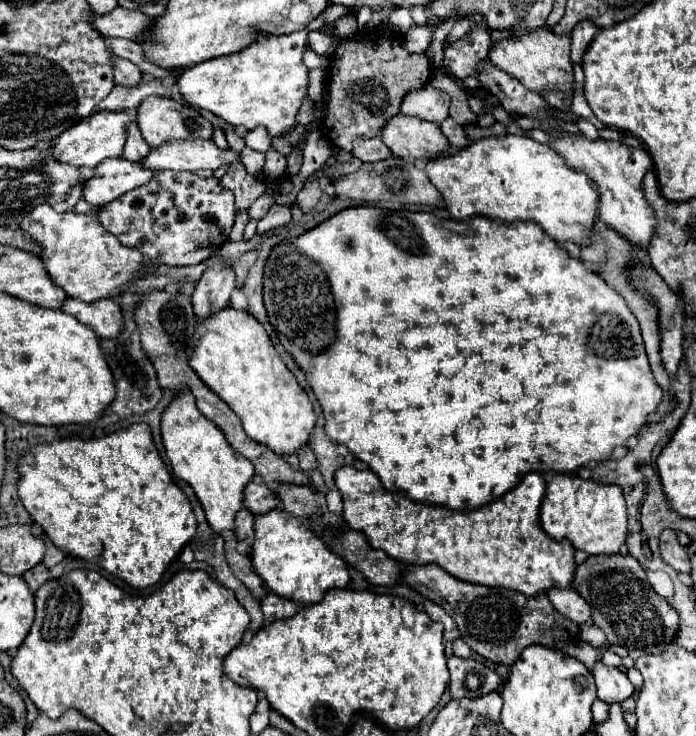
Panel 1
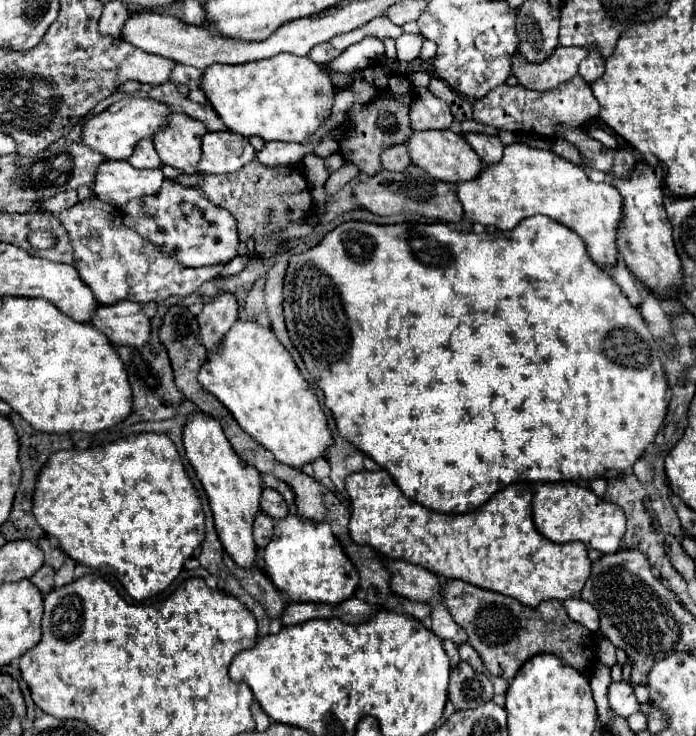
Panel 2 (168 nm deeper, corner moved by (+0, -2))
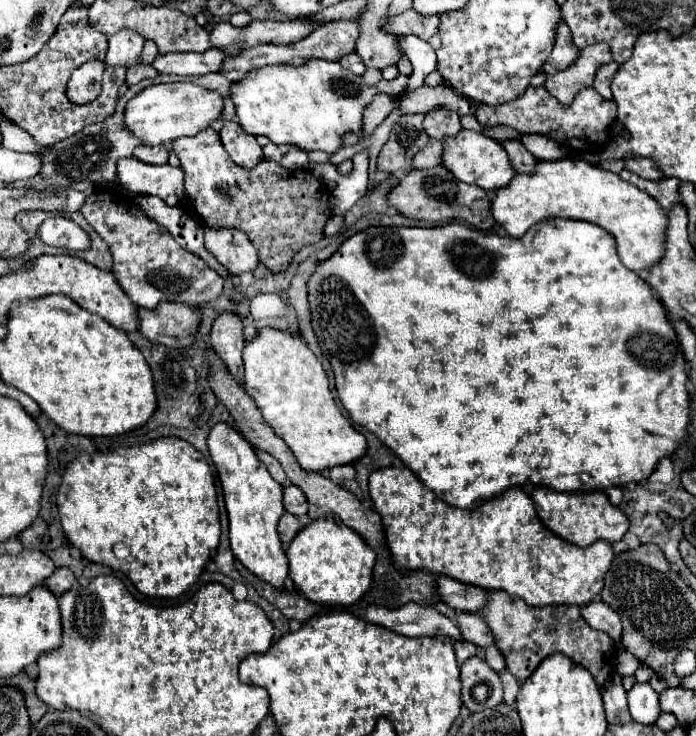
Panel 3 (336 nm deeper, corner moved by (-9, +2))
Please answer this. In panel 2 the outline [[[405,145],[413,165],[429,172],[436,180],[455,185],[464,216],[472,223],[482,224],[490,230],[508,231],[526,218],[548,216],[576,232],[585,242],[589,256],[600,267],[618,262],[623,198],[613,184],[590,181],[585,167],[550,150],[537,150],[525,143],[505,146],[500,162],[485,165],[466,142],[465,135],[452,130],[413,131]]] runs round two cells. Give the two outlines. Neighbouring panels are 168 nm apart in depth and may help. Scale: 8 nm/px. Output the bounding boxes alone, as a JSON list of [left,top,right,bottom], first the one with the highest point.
[[405,130,485,185],[455,143,623,267]]

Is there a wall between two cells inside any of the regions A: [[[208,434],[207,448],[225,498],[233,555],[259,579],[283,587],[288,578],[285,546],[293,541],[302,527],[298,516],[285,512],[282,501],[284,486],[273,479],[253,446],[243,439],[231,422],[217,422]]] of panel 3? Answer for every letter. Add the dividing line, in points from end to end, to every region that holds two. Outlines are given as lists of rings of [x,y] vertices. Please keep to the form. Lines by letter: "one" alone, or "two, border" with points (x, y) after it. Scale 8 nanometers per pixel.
A: two, border (285, 512), (278, 518), (276, 523), (278, 538), (284, 546)

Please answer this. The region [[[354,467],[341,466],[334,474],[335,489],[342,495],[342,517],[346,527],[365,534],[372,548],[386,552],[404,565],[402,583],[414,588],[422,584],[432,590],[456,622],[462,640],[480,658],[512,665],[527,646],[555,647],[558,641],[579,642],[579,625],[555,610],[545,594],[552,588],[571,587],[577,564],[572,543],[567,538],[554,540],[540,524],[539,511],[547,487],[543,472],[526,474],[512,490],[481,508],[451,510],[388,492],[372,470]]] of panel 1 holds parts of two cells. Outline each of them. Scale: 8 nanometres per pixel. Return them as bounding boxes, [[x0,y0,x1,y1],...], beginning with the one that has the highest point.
[[334,466,575,597],[400,563,579,665]]

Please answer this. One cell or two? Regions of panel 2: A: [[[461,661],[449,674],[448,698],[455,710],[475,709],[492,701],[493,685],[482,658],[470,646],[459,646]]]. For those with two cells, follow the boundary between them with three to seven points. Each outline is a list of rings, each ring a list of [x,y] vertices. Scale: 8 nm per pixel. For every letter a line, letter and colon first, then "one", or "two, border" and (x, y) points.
A: two, border (461, 661), (466, 661), (475, 670), (486, 673)

